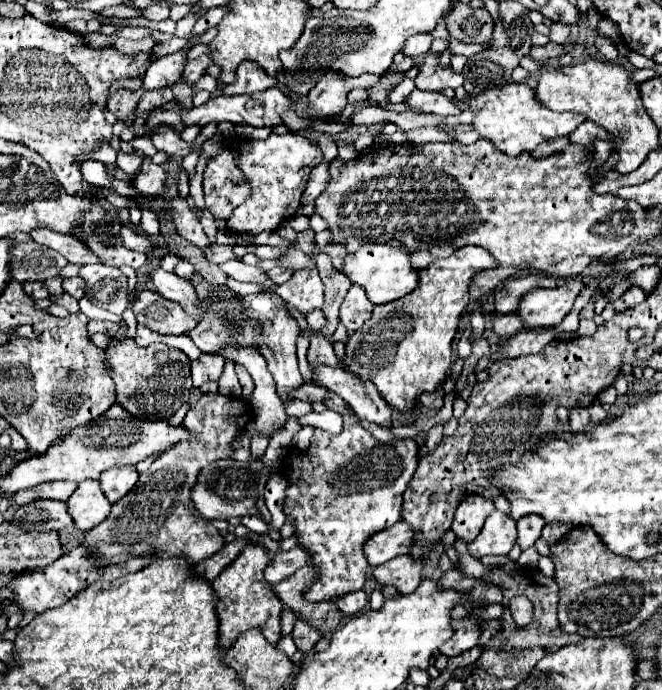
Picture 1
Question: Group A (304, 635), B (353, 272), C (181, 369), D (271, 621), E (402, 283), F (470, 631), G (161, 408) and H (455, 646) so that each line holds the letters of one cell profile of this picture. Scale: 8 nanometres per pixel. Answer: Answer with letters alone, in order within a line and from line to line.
A
B E
C G
D
F H

